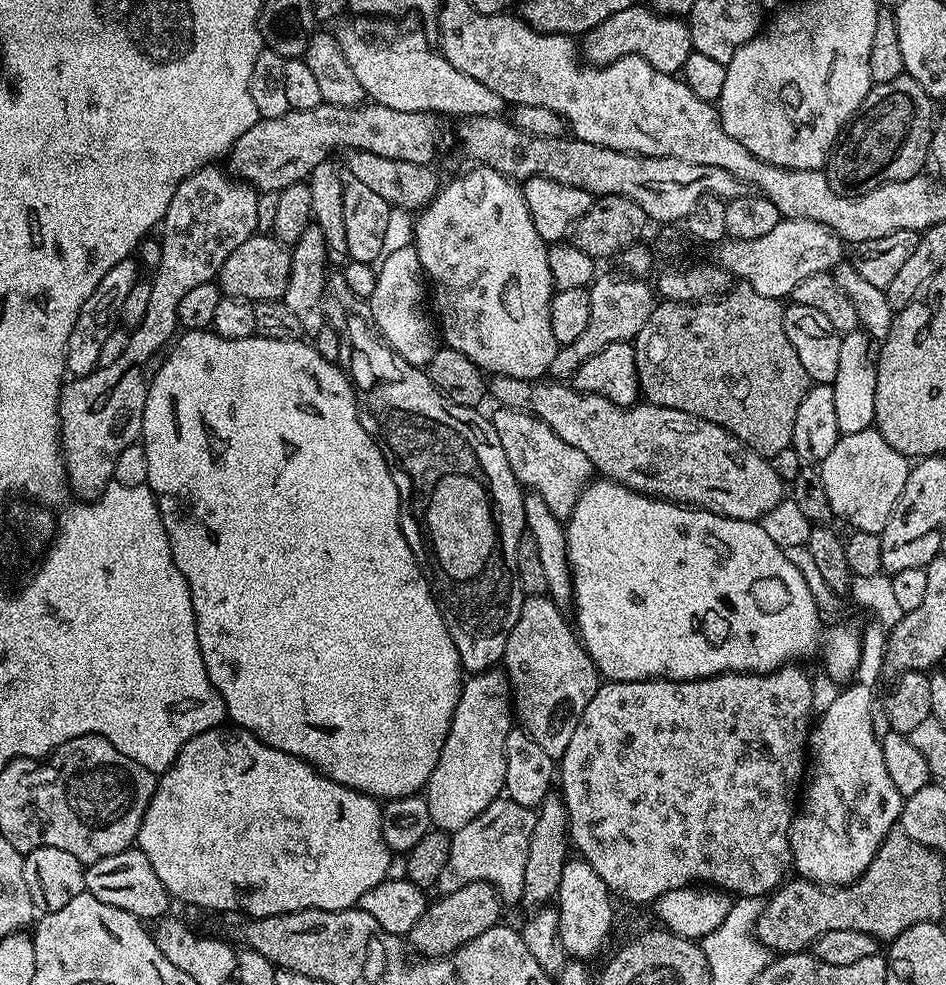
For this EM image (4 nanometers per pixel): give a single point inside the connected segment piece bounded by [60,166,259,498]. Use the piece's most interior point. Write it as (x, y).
(211, 214)

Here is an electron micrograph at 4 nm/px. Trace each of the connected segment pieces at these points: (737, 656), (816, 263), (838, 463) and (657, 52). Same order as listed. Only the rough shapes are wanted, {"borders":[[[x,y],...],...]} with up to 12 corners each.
{"borders":[[[596,478],[566,520],[601,677],[812,656],[766,534]],[[818,222],[719,245],[729,277],[783,301],[846,248]],[[875,427],[818,464],[833,517],[877,534],[909,457]],[[648,6],[618,10],[582,36],[592,66],[641,56],[676,74],[687,23]]]}

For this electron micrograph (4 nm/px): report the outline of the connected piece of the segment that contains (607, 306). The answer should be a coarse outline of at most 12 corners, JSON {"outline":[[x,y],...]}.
{"outline":[[631,274],[597,275],[590,318],[557,347],[548,376],[568,382],[598,350],[635,341],[654,292]]}

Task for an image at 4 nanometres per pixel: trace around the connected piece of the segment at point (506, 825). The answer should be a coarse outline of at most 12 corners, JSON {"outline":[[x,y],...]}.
{"outline":[[501,798],[451,833],[447,894],[486,882],[505,905],[526,882],[533,809]]}

